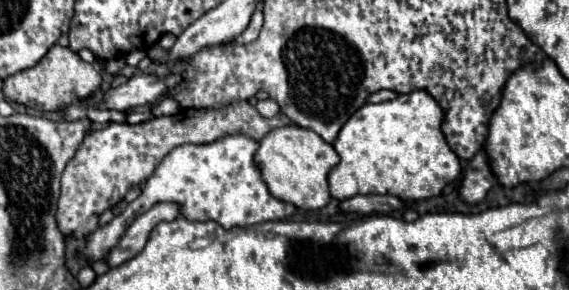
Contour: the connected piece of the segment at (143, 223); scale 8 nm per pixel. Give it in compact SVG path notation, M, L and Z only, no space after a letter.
M158 203L152 209L148 209L146 213L138 215L132 225L126 229L126 233L120 237L120 241L114 245L114 249L110 249L110 253L106 255L106 263L110 267L118 267L124 261L132 259L134 255L138 255L146 241L150 231L162 223L162 221L172 221L180 215L180 209L176 203Z

